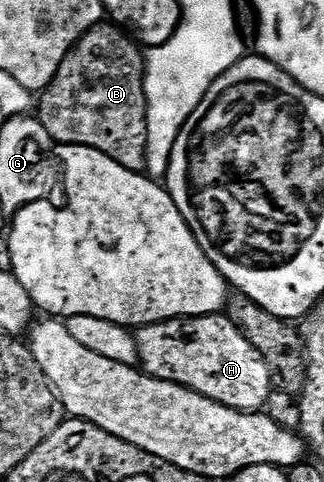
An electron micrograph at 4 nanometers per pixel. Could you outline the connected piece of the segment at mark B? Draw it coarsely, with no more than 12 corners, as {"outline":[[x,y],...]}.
{"outline":[[92,28],[40,91],[54,143],[147,164],[145,54]]}

